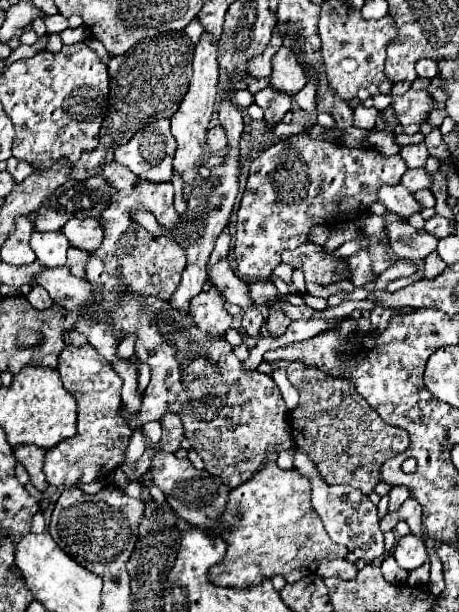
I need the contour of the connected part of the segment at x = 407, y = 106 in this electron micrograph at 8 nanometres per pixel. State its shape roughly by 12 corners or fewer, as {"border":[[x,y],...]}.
{"border":[[425,90],[393,96],[399,124],[425,122],[433,98]]}

